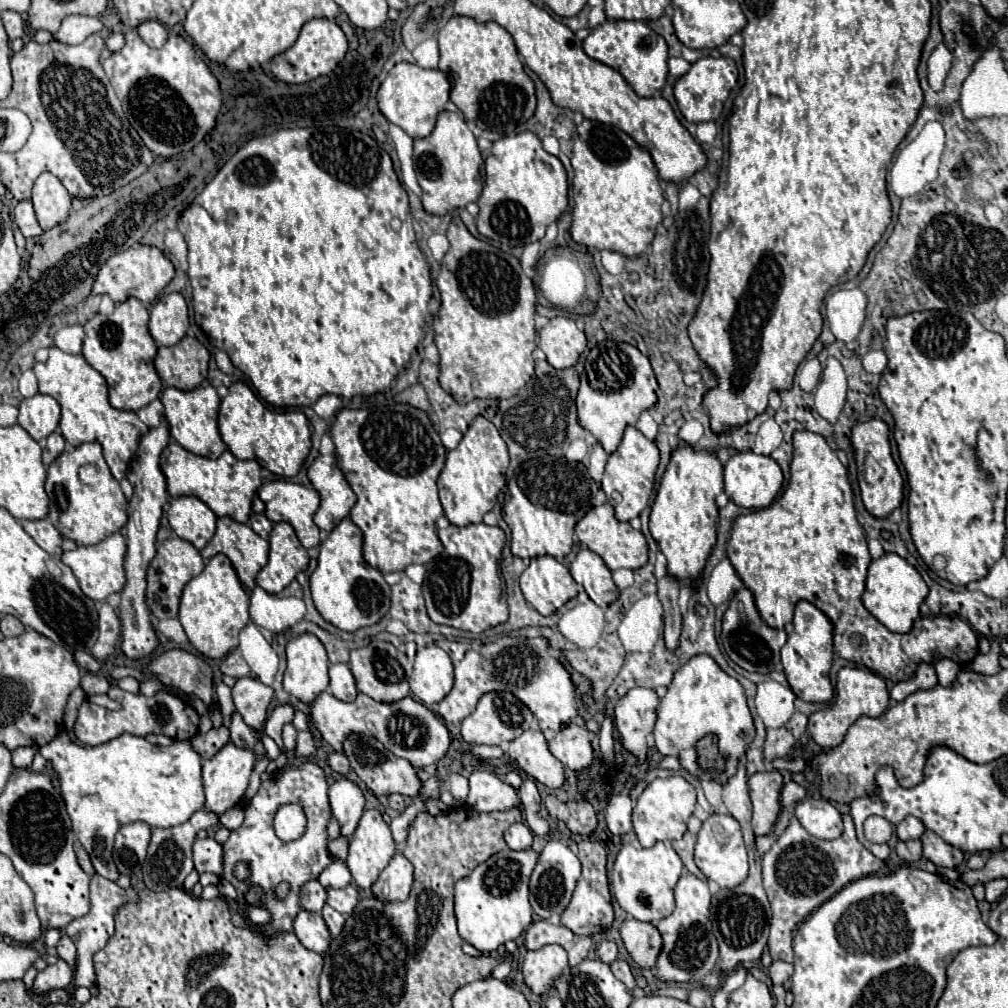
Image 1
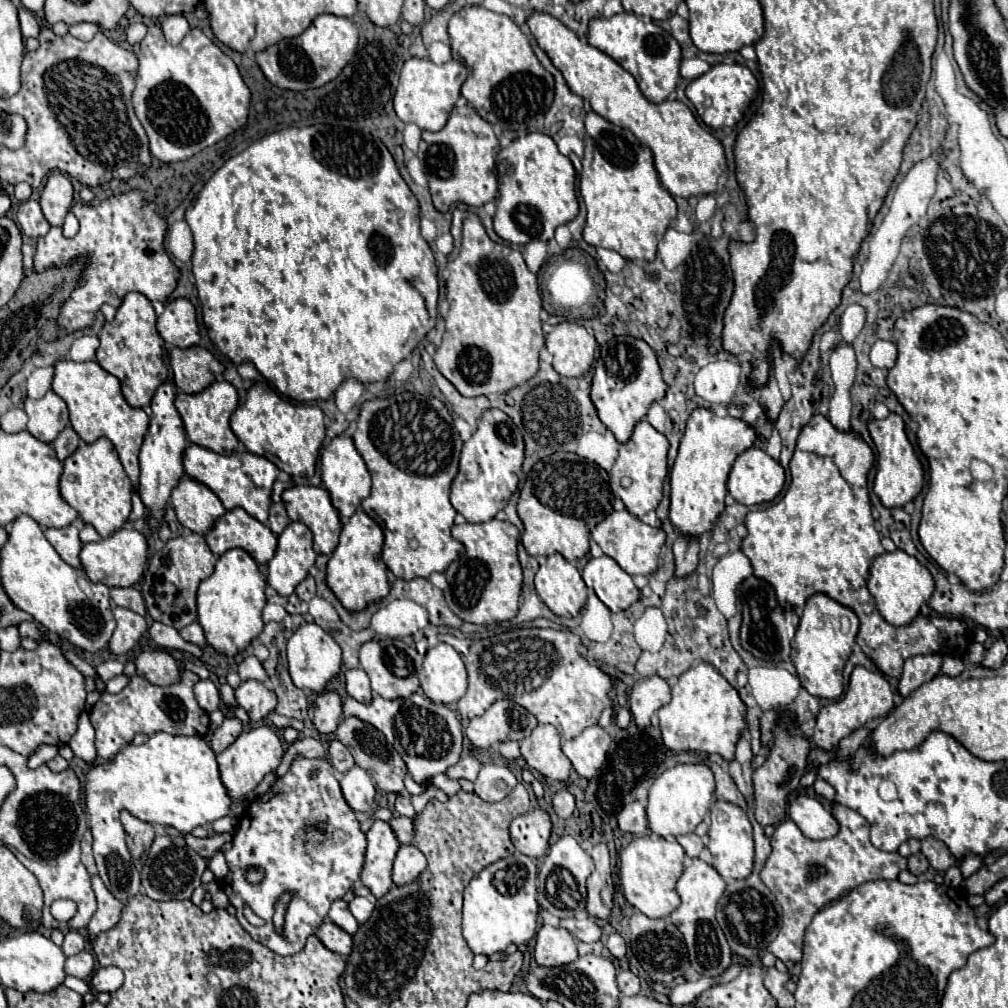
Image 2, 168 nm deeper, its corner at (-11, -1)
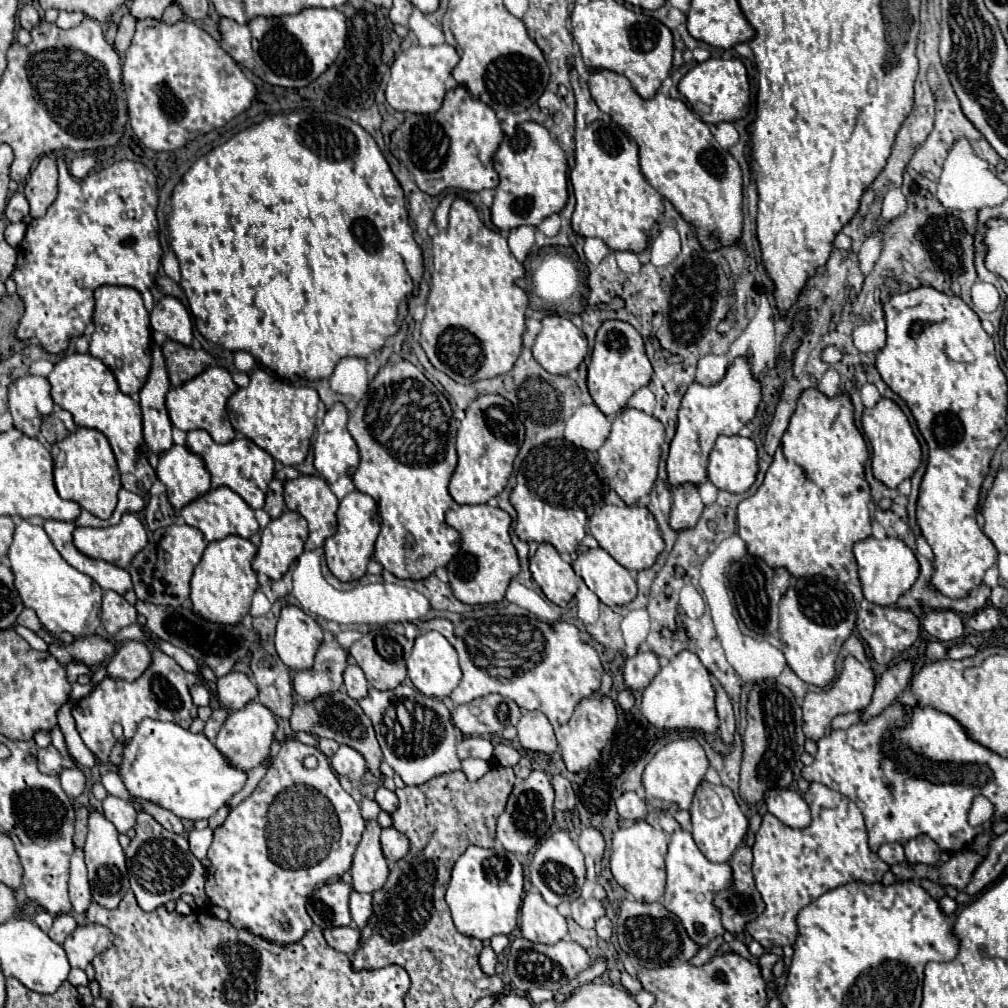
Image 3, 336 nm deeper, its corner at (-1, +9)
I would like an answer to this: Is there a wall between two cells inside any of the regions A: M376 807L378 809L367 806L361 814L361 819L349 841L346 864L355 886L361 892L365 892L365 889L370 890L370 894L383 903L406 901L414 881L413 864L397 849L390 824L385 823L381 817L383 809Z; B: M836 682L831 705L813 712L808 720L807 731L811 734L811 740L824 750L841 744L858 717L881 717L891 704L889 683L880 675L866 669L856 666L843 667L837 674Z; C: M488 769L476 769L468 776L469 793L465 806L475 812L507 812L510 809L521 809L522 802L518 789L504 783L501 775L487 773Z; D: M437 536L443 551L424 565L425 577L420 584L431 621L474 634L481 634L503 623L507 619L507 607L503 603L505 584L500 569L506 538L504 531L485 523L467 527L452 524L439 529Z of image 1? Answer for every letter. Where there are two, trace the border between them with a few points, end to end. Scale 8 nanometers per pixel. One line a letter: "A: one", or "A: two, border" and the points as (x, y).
A: two, border (398, 850), (380, 871), (370, 890)
B: one
C: one
D: one

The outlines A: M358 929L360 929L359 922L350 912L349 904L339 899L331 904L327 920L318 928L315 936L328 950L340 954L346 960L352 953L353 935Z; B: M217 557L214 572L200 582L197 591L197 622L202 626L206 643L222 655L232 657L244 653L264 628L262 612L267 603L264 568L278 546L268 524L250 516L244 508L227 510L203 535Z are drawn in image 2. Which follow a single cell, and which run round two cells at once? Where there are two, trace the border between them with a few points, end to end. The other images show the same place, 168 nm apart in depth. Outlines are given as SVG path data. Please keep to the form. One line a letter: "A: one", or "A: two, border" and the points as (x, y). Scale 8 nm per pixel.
A: two, border (327, 920), (331, 920), (352, 935)
B: two, border (217, 557), (228, 549), (241, 547), (263, 568)

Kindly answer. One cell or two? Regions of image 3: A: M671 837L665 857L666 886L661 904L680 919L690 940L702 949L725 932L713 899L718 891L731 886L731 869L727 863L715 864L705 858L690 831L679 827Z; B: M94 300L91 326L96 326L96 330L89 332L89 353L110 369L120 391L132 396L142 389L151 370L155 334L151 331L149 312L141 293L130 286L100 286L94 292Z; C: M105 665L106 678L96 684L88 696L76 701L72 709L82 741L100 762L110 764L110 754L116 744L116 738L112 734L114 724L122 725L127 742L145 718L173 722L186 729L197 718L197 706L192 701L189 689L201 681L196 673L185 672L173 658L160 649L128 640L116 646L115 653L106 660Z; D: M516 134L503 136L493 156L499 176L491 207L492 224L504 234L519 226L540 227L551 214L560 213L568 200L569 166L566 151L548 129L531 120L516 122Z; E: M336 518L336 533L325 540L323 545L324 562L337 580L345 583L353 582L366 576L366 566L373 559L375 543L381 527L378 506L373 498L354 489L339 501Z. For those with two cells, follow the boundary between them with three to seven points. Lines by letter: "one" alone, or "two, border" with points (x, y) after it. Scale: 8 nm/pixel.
A: one
B: one
C: two, border (151, 648), (151, 663), (136, 679), (127, 681), (119, 677), (107, 676)
D: one
E: one

